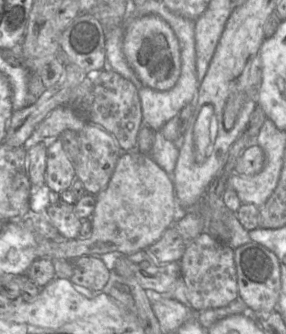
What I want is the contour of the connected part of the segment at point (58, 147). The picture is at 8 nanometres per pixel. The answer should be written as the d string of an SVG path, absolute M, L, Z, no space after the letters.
M59 138L51 140L47 145L45 184L53 192L61 193L69 189L76 179L74 164Z

